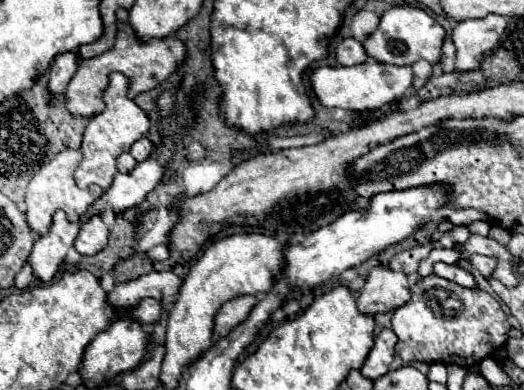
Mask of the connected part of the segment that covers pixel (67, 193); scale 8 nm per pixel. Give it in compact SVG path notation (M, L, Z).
M67 149L67 151L57 153L49 163L45 163L33 175L33 179L29 181L29 187L27 187L27 197L25 197L25 205L27 205L25 215L27 215L27 225L31 227L31 231L45 235L49 231L53 213L59 209L63 209L67 213L67 221L71 221L71 223L79 221L79 217L103 195L103 189L97 185L92 185L87 189L79 189L75 185L73 173L75 173L79 161L81 161L81 153Z

